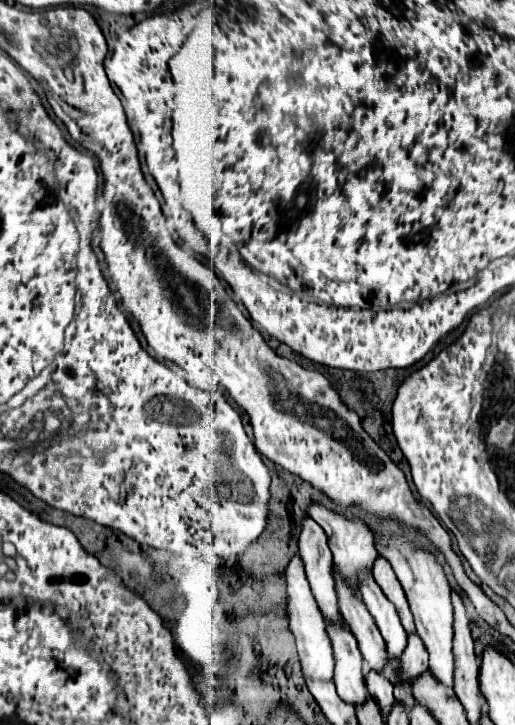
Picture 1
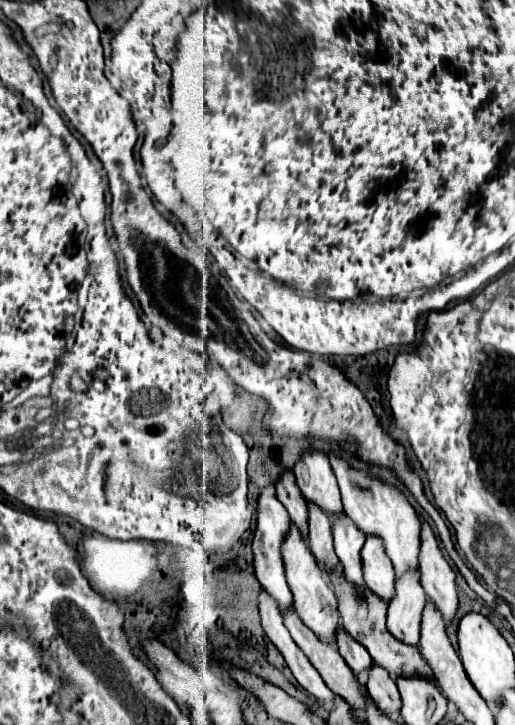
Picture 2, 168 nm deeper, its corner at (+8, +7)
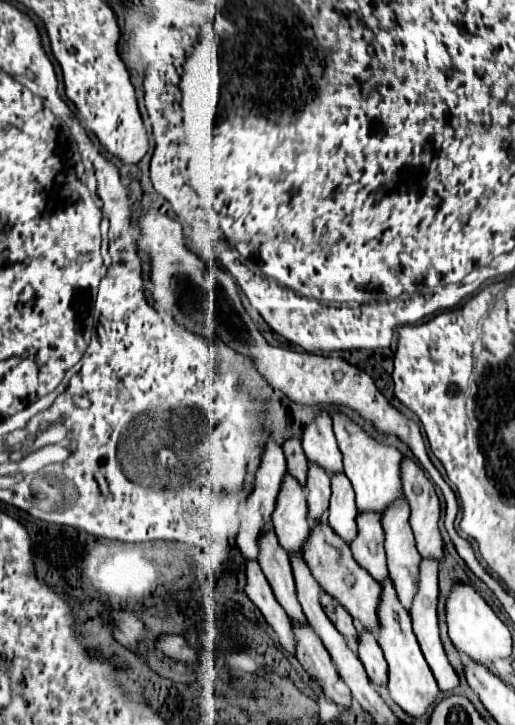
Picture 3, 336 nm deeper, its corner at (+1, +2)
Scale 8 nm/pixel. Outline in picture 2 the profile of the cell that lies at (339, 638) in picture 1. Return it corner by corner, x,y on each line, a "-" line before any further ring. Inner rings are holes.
290,521
290,537
286,537
286,545
282,545
282,561
286,565
286,583
290,585
290,591
294,593
294,607
300,619
310,627
318,639
336,645
336,631
340,625
338,619
338,599
334,597
334,591
326,583
326,575
322,565
318,565
316,557
310,553
308,541
298,533
298,527

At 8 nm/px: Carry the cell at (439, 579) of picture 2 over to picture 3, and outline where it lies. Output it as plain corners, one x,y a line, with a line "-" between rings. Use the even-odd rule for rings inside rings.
403,458
403,464
401,464
401,482
403,482
405,498
407,498
409,506
411,506
409,524
411,524
411,530
415,534
419,554
425,560
433,558
437,562
443,562
445,550
443,550
443,540
441,540
439,526
437,526
437,522
439,522
439,498
435,494
435,486
429,482
429,478
425,478
425,472
417,466
417,462
407,460
407,458

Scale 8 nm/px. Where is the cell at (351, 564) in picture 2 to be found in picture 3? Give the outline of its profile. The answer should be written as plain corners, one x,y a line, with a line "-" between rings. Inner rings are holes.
345,474
331,478
331,506
329,506
329,526
347,544
357,538
357,506
353,502
353,490

